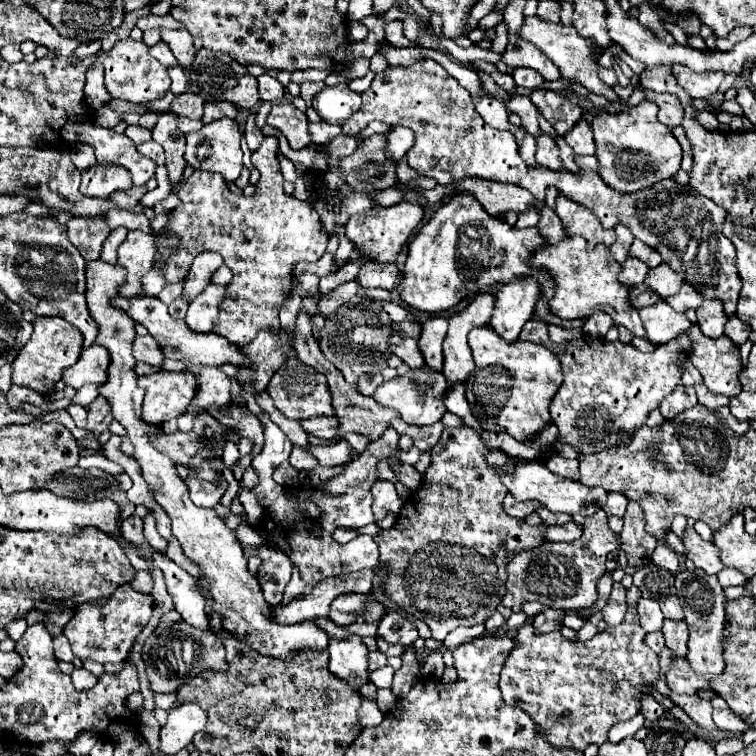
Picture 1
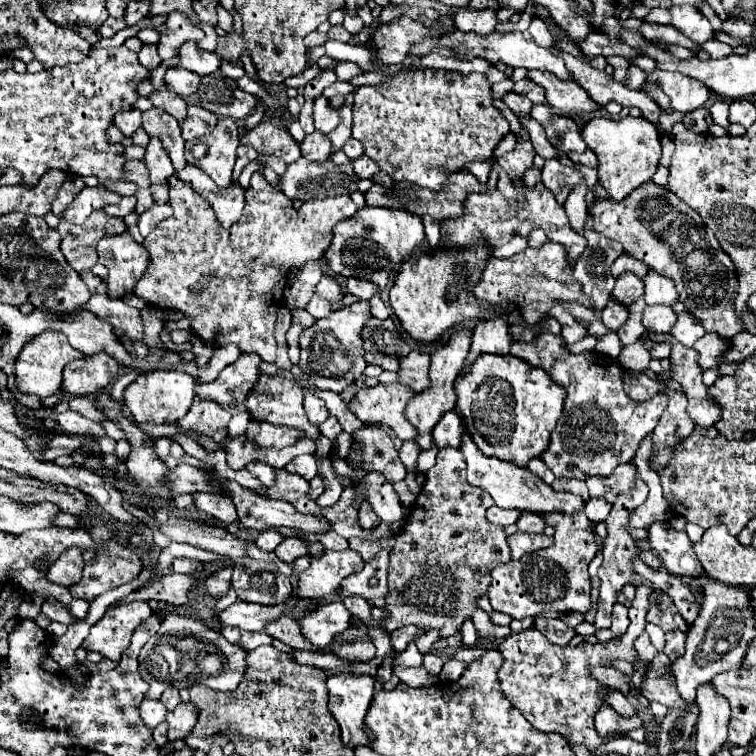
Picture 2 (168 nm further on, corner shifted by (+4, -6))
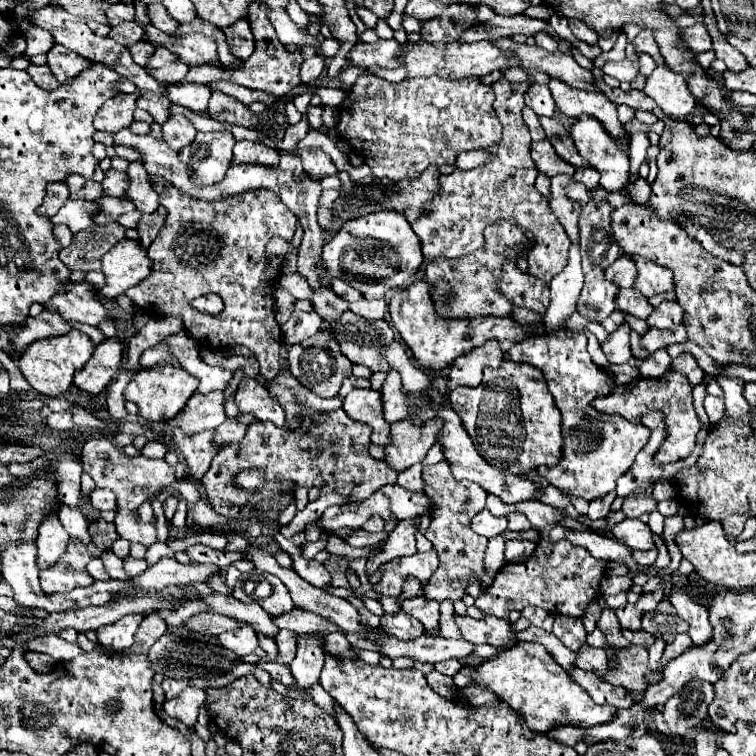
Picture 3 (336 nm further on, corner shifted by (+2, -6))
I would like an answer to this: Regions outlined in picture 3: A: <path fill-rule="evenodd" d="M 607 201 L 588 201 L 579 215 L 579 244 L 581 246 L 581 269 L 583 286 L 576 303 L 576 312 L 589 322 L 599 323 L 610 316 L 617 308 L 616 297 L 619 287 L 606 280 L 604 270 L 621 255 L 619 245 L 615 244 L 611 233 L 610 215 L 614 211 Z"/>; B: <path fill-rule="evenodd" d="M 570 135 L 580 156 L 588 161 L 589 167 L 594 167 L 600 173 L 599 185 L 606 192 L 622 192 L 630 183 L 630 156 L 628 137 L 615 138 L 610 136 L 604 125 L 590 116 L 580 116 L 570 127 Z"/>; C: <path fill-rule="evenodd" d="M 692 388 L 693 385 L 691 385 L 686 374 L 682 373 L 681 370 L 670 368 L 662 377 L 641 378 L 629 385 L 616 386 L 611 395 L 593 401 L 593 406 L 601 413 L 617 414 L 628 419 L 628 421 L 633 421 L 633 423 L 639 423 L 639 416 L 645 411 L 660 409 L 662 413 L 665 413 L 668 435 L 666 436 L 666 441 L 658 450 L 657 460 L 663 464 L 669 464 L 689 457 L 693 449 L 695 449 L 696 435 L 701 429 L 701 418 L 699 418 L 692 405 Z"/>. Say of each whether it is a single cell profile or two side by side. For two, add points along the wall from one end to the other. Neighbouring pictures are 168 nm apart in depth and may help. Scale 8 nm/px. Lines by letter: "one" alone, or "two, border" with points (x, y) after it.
A: one
B: one
C: one

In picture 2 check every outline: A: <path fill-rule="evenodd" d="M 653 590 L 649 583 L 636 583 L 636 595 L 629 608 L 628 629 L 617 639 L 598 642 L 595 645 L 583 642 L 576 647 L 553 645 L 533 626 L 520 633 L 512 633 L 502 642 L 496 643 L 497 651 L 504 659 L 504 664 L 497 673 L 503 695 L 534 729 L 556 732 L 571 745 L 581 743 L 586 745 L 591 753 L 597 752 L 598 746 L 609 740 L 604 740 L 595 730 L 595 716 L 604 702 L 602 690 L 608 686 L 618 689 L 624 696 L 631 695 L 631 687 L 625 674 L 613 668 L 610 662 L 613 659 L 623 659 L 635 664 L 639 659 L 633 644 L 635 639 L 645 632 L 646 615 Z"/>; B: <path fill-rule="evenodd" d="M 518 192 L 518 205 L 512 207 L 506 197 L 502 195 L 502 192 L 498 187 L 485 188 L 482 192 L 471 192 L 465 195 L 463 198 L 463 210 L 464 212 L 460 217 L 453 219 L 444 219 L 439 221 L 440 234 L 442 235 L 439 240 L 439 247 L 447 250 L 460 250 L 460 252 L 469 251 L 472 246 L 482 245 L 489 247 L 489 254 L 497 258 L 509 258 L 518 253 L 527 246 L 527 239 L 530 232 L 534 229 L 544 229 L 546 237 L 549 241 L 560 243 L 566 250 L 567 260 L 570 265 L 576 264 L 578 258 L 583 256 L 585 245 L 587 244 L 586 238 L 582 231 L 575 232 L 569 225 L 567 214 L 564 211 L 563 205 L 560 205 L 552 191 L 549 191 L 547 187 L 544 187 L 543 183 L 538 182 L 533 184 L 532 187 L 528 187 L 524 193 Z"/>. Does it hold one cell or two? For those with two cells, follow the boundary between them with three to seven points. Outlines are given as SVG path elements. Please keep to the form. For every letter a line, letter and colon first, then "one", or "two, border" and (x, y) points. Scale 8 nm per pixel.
A: two, border (610, 666), (599, 664), (590, 671), (593, 677), (605, 685)
B: one

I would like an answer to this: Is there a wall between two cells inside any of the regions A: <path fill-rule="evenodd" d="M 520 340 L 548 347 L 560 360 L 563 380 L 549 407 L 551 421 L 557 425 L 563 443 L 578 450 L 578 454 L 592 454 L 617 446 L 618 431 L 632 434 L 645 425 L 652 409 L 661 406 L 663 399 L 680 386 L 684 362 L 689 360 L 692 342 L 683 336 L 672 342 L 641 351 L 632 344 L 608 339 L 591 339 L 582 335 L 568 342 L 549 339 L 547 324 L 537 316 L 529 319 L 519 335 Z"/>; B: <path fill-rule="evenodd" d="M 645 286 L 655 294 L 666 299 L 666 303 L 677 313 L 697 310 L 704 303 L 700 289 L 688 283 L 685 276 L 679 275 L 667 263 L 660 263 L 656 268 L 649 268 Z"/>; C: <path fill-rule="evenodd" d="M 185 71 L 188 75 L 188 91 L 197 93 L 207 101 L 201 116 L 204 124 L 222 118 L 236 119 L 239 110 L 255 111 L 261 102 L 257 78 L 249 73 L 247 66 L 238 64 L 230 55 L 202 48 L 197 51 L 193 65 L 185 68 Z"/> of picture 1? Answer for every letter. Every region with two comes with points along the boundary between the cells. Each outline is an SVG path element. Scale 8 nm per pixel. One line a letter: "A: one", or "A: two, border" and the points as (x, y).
A: one
B: two, border (687, 283), (676, 294), (672, 294), (666, 299)
C: two, border (207, 102), (217, 100), (229, 101), (239, 109)

